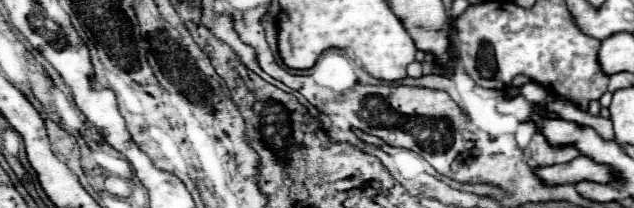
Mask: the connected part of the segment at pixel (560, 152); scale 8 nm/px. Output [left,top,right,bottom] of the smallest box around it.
[526,131,580,167]

